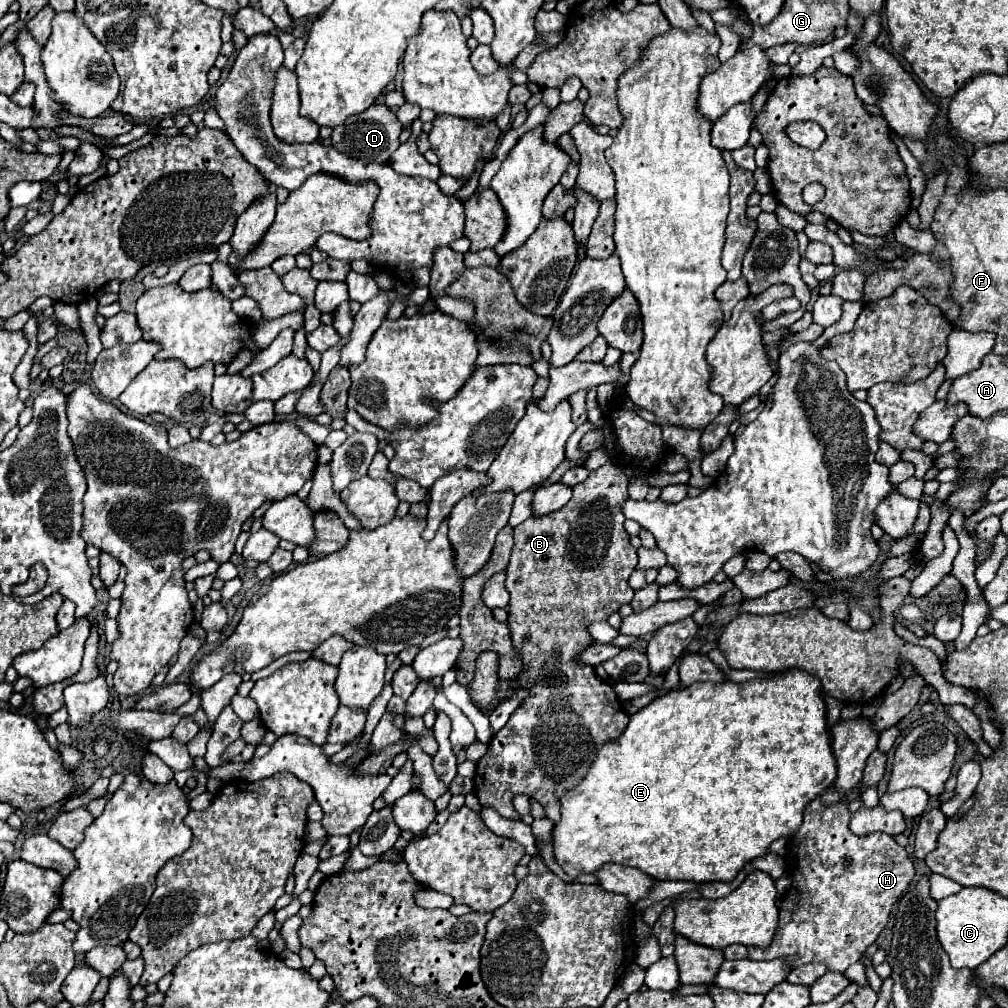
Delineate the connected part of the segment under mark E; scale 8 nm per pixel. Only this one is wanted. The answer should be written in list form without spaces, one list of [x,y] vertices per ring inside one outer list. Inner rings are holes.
[[[792,670],[766,680],[752,680],[744,684],[696,682],[684,690],[672,690],[664,696],[658,696],[646,708],[630,716],[630,724],[626,726],[626,732],[622,732],[620,738],[604,742],[584,780],[560,798],[560,822],[556,822],[552,830],[554,858],[562,866],[562,870],[574,878],[578,874],[598,872],[604,864],[614,862],[622,866],[634,866],[646,872],[648,876],[652,876],[654,880],[688,880],[698,884],[716,882],[716,880],[728,882],[736,878],[742,866],[746,866],[758,856],[764,856],[774,840],[796,832],[796,828],[800,828],[802,824],[804,806],[812,798],[822,794],[834,782],[834,778],[836,778],[836,760],[830,750],[826,704],[822,700],[820,682],[816,682],[814,676],[808,676],[808,672]]]

